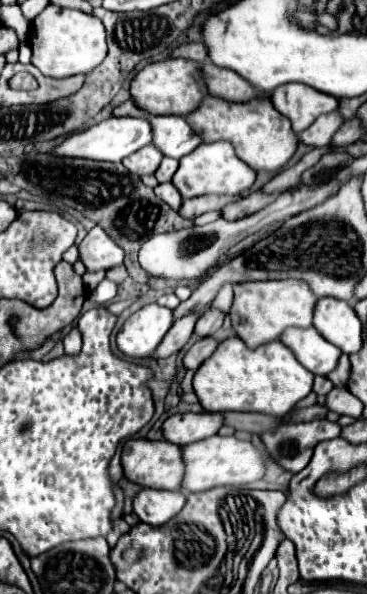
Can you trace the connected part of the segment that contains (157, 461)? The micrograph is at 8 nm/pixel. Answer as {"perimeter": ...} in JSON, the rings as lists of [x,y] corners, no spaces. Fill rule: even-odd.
{"perimeter":[[[133,438],[127,440],[121,454],[121,464],[125,478],[131,482],[145,486],[145,488],[157,488],[157,490],[179,490],[181,478],[183,478],[183,462],[181,462],[181,448],[167,442],[167,440],[147,440],[147,438]]]}

